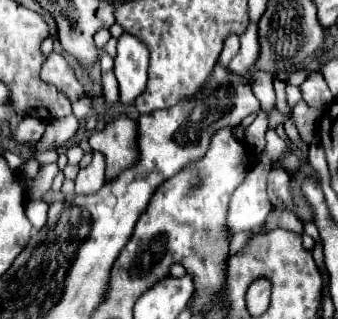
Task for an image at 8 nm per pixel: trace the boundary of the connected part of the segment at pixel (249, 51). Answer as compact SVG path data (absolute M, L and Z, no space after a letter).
M250 23L246 27L246 33L240 35L240 51L230 61L228 69L240 75L246 75L248 69L252 69L254 61L258 57L258 35L256 35L256 23Z

